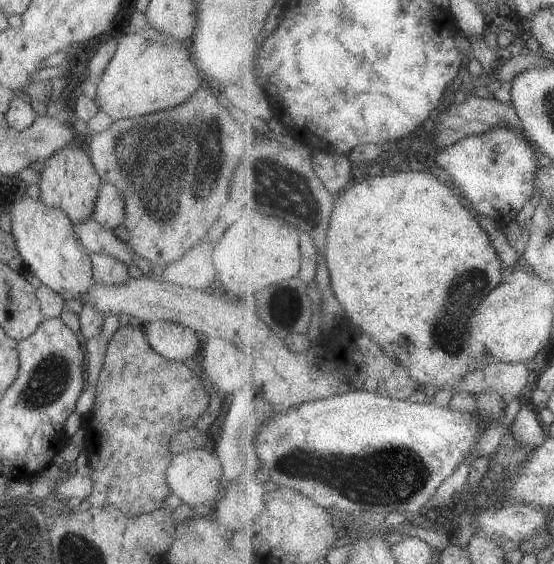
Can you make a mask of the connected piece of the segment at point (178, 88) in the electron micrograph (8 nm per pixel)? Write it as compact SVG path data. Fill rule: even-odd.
M151 26L119 37L115 53L96 84L95 105L113 120L149 115L189 101L205 77L195 67L187 43Z

